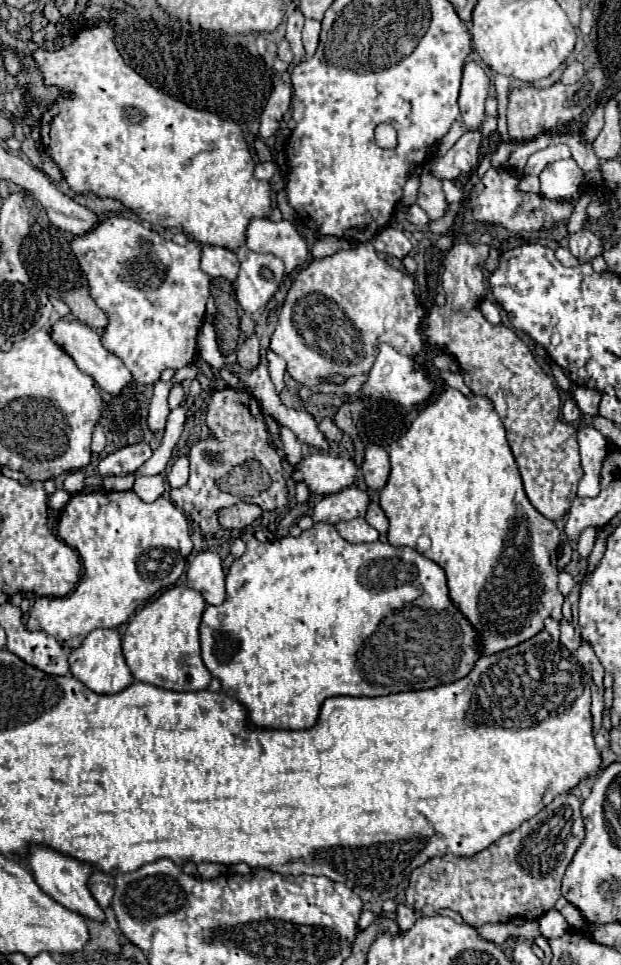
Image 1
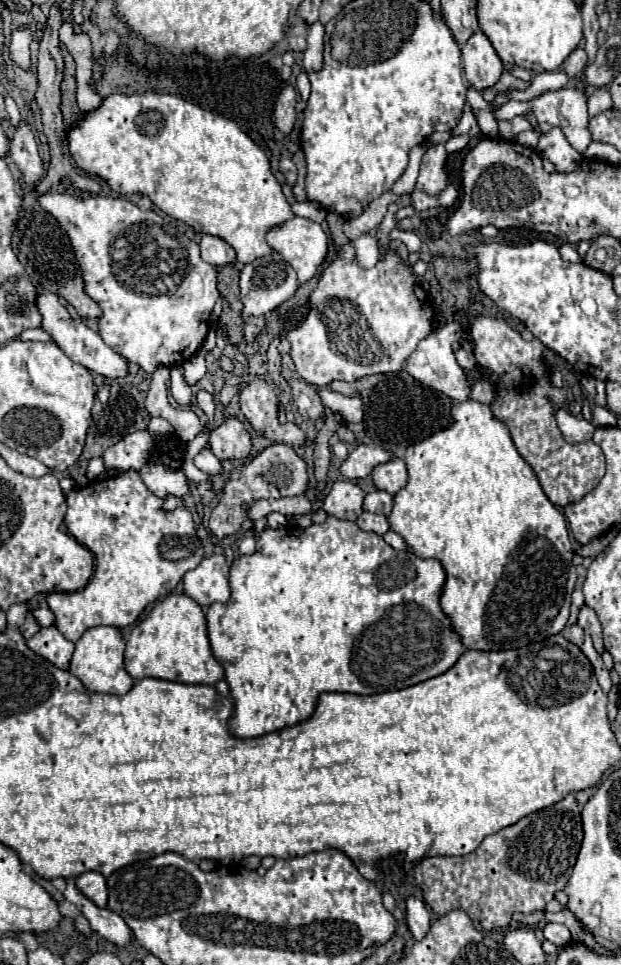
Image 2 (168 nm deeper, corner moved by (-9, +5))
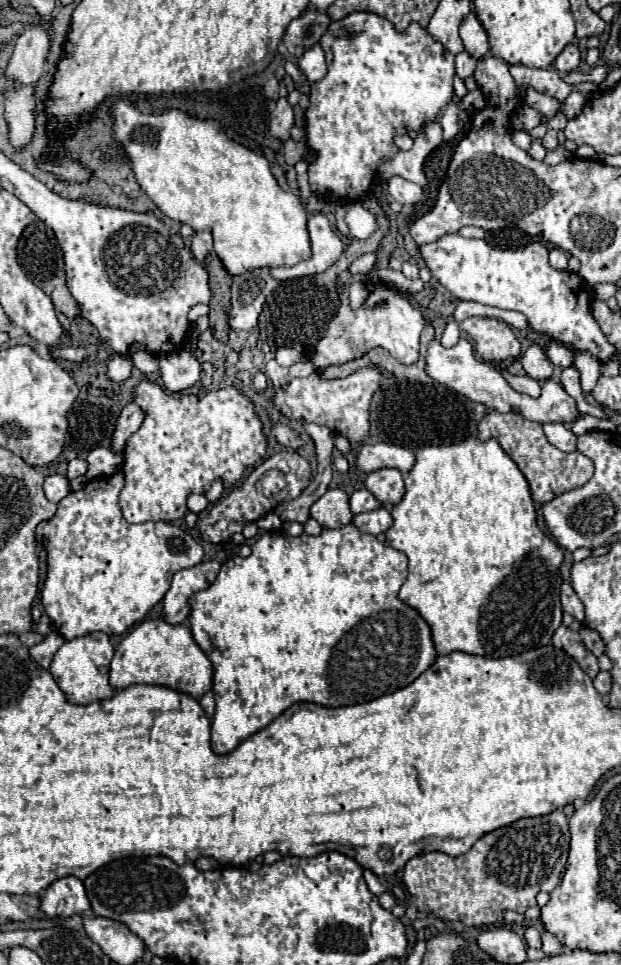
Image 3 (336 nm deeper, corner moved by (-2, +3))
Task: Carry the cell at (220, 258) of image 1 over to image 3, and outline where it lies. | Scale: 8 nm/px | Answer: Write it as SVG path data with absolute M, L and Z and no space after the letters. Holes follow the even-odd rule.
M201 231L201 233L193 235L191 251L193 251L193 255L195 255L197 261L203 261L211 249L213 249L213 237L211 237L209 231Z

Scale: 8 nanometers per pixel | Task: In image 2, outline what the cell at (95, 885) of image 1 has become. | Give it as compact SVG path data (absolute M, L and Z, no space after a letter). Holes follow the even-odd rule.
M88 871L76 877L78 889L92 899L98 907L108 907L108 887L106 887L106 877L98 871Z

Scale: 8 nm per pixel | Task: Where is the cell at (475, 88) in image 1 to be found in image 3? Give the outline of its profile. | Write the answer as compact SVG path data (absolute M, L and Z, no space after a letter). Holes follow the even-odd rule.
M471 11L463 21L461 21L461 27L459 27L459 33L461 33L461 39L463 39L463 45L465 45L465 51L477 59L485 57L489 53L489 43L487 43L487 31L483 29L481 21L477 19L477 15Z

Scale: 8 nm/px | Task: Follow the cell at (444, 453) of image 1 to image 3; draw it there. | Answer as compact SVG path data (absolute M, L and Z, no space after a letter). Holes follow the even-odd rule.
M475 435L461 441L461 443L455 443L455 445L423 447L415 453L415 457L417 457L415 467L403 477L407 491L405 491L401 503L397 503L391 509L393 525L389 527L389 531L385 535L387 535L387 541L393 549L403 551L409 557L409 577L399 591L399 599L403 603L411 605L413 609L417 609L419 615L427 621L427 625L431 627L431 637L433 637L433 645L435 645L437 655L449 655L451 651L463 651L463 653L471 653L471 655L499 659L499 657L513 657L513 655L519 655L523 651L547 645L551 641L555 629L561 625L561 615L563 615L561 601L559 601L559 593L561 593L559 565L563 561L563 551L551 537L547 537L537 527L537 521L535 521L537 513L533 507L529 485L527 485L527 479L523 477L523 473L519 471L519 467L501 449L501 445L495 439L479 441Z

